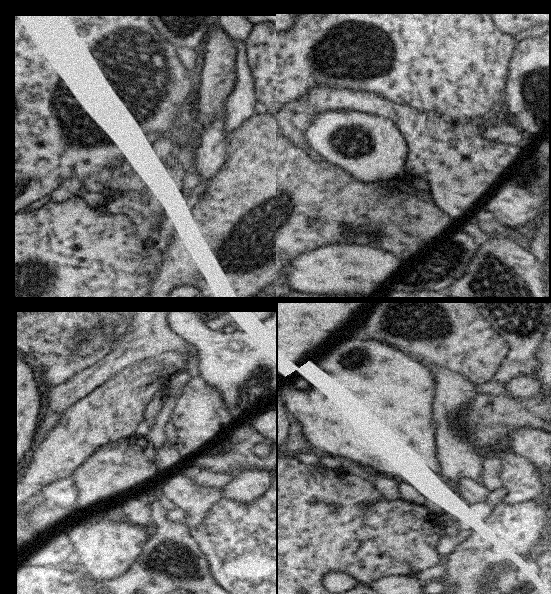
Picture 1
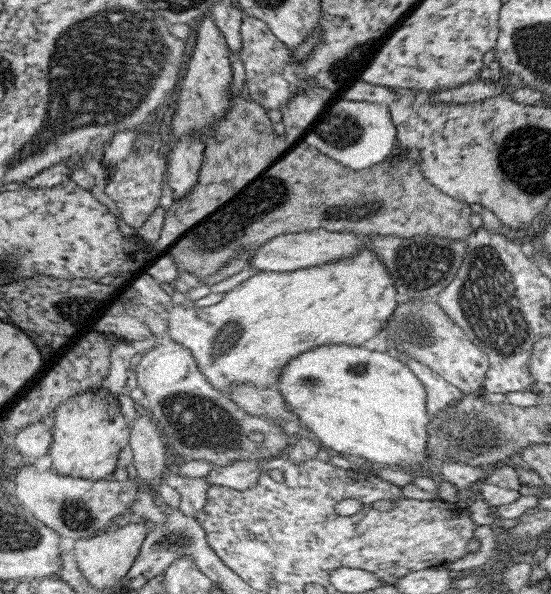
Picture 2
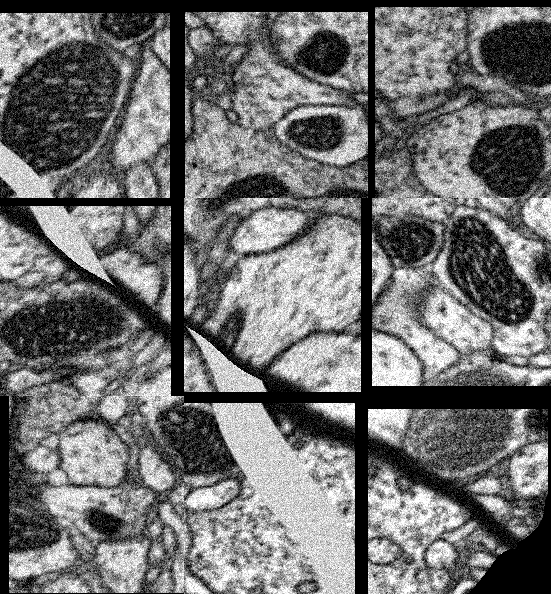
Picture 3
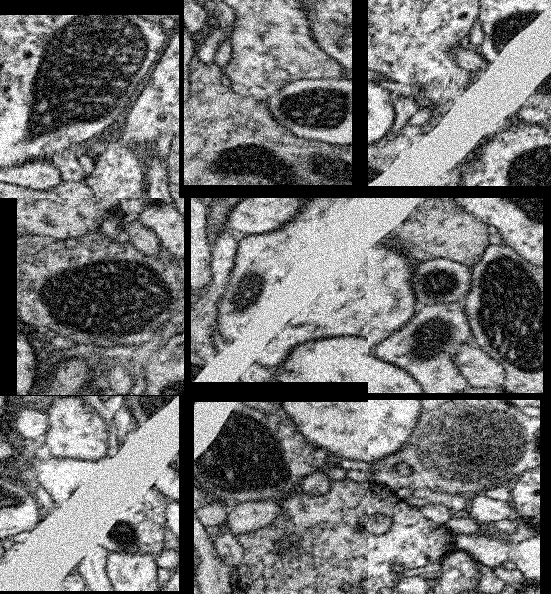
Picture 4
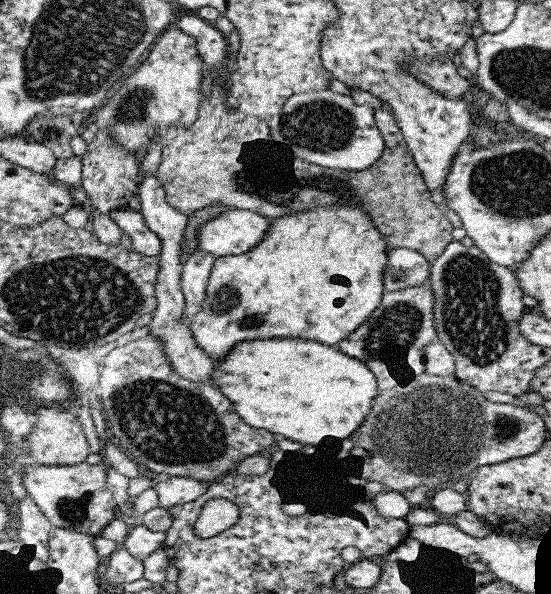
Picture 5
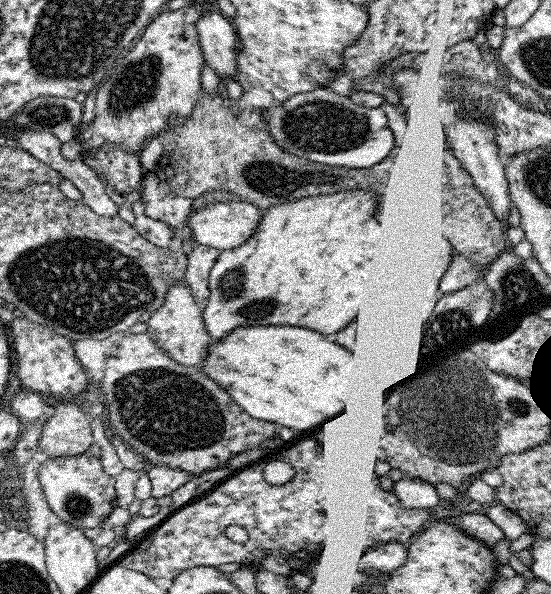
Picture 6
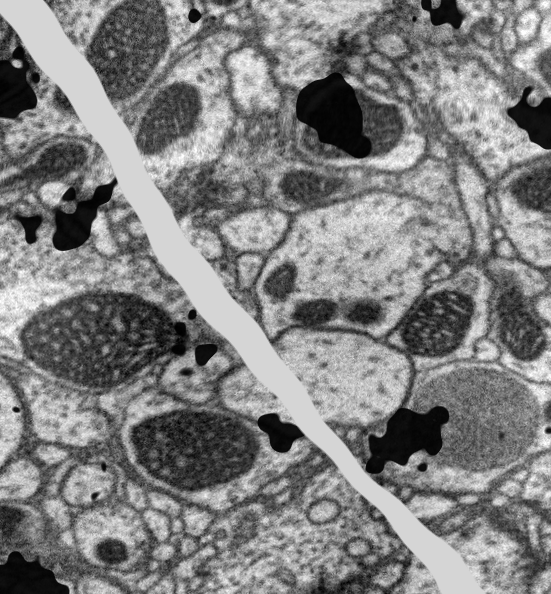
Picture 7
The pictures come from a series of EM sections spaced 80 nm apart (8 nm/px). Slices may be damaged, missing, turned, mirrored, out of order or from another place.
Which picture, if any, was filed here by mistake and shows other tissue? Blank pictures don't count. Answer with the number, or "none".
none

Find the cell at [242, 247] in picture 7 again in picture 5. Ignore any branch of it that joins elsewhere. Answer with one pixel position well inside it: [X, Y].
[235, 232]

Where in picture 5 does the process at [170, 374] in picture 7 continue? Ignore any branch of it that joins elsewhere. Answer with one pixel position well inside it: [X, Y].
[185, 359]

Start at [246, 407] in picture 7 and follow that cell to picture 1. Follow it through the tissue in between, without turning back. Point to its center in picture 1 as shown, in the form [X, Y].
[371, 393]

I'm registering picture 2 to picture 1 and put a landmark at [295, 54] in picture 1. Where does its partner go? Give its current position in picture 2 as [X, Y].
[301, 64]

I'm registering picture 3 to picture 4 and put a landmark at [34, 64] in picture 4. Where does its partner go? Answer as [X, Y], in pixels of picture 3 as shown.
[6, 103]

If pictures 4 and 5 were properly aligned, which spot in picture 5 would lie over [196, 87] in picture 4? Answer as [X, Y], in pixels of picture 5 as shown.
[202, 105]

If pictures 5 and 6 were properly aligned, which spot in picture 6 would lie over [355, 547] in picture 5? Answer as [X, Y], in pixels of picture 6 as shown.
[382, 532]

